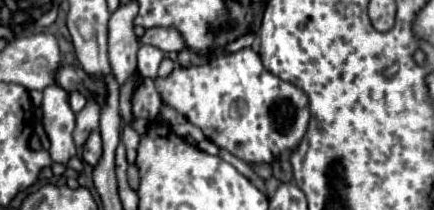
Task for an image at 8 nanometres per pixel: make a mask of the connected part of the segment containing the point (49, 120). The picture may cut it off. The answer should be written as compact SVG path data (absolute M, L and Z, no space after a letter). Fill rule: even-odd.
M49 85L43 91L43 127L47 139L51 143L49 153L55 163L67 163L71 157L77 155L77 147L73 143L73 127L75 127L75 113L67 103L67 91L59 85Z

